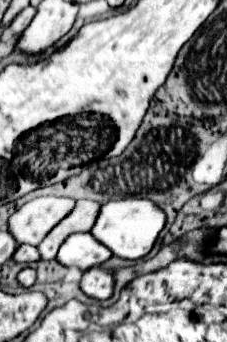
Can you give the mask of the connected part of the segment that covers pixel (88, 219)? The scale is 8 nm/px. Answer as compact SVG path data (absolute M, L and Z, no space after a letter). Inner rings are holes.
M77 200L75 210L63 218L47 236L45 240L37 246L41 252L43 260L55 260L59 246L73 234L73 232L91 232L95 220L97 220L97 212L99 212L101 204L93 202L93 200Z

